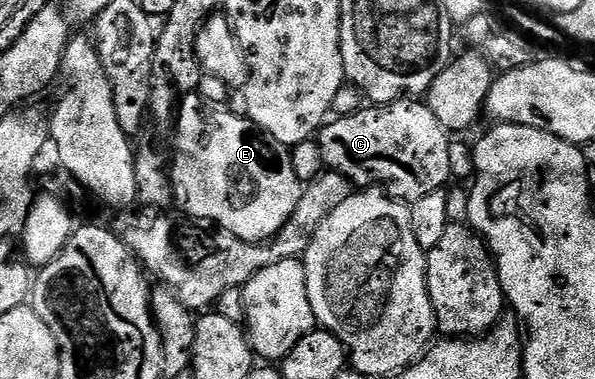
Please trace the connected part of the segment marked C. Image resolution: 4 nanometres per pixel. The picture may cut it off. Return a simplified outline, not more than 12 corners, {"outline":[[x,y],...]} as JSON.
{"outline":[[423,100],[371,104],[317,135],[355,188],[408,204],[451,178]]}

